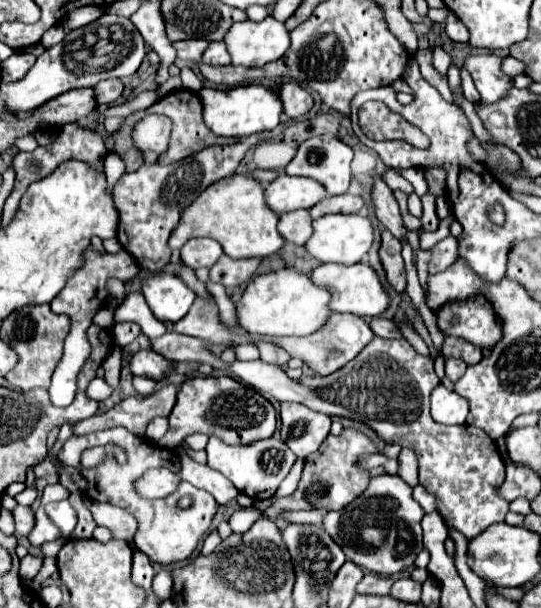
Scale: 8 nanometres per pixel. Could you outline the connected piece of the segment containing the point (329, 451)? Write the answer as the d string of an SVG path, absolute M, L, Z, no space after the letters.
M354 428L342 430L340 436L328 436L324 440L324 444L320 446L320 450L306 458L298 490L288 498L278 500L278 504L272 504L270 508L266 508L264 514L270 520L274 520L282 512L292 512L292 510L314 510L314 508L340 510L340 508L348 506L356 496L360 496L366 490L366 486L370 482L368 470L362 470L356 466L358 456L366 454L366 452L378 452L378 450L374 448L374 444L370 442L368 436L364 436L362 432L358 432Z

